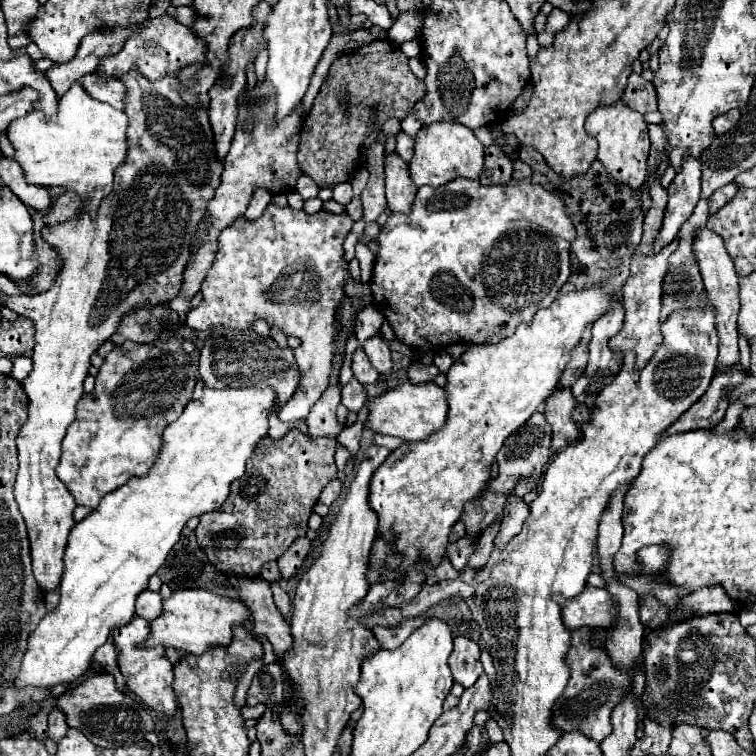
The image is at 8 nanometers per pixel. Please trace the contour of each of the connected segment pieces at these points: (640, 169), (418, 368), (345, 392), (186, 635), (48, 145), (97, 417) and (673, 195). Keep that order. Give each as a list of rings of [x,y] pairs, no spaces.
[[[619,100],[615,106],[597,108],[587,118],[585,128],[591,136],[597,138],[597,142],[599,142],[597,160],[605,166],[611,180],[639,190],[641,184],[645,182],[645,174],[647,174],[645,162],[647,162],[647,156],[649,156],[649,134],[647,134],[647,124],[643,120],[643,114],[631,110],[629,106],[625,106]]]
[[[413,362],[407,370],[407,378],[413,382],[413,384],[421,384],[421,382],[429,382],[433,380],[435,376],[439,374],[439,370],[431,364],[431,366],[423,366],[419,362]]]
[[[351,378],[349,384],[345,384],[341,388],[341,396],[343,396],[343,406],[347,410],[353,410],[353,412],[359,412],[363,408],[363,404],[367,402],[365,386],[359,384],[355,378]]]
[[[181,588],[175,590],[167,600],[163,600],[163,612],[155,620],[149,620],[149,638],[143,646],[173,646],[177,650],[185,650],[191,654],[201,654],[213,646],[227,646],[231,642],[231,628],[235,624],[249,624],[251,614],[241,600],[231,600],[223,596],[215,596],[207,590],[191,590]]]
[[[79,82],[61,96],[59,108],[51,120],[43,120],[39,112],[31,112],[13,120],[7,128],[7,138],[15,148],[13,160],[25,172],[27,184],[61,186],[75,190],[91,216],[95,216],[99,202],[113,190],[113,172],[127,154],[127,116],[123,110],[91,98]]]
[[[125,342],[115,346],[105,364],[99,368],[97,382],[91,394],[85,394],[77,404],[77,416],[67,428],[61,448],[61,460],[57,464],[57,476],[67,484],[77,504],[87,508],[97,508],[101,498],[123,484],[133,476],[145,476],[155,462],[161,448],[161,434],[169,422],[173,422],[187,402],[191,400],[193,388],[197,382],[197,368],[179,352],[167,352],[153,344],[135,344]]]
[[[685,158],[683,170],[675,176],[675,180],[669,186],[669,202],[665,208],[663,226],[655,238],[655,248],[663,248],[671,244],[679,228],[687,222],[687,218],[693,214],[693,208],[699,202],[701,194],[701,164],[697,158]]]

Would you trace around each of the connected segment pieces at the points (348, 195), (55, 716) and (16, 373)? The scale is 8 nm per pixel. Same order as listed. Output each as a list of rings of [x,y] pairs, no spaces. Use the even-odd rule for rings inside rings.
[[[343,182],[343,184],[337,184],[333,188],[333,200],[339,202],[341,206],[347,206],[353,198],[353,192],[351,192],[351,184],[349,182]]]
[[[53,708],[53,712],[49,714],[49,738],[59,744],[59,740],[67,734],[67,722],[65,716],[59,716],[59,710]]]
[[[17,356],[17,358],[13,358],[13,372],[11,372],[11,376],[15,378],[15,380],[23,380],[23,378],[27,378],[29,376],[29,372],[31,372],[31,358],[27,358],[27,356]]]

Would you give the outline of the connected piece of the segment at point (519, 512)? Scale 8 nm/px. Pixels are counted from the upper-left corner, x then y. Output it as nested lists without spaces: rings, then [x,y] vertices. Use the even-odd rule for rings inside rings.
[[[509,496],[509,500],[505,504],[505,516],[501,520],[499,534],[495,538],[495,546],[503,548],[503,544],[507,544],[507,540],[515,538],[521,532],[527,516],[529,516],[529,506],[521,498]]]

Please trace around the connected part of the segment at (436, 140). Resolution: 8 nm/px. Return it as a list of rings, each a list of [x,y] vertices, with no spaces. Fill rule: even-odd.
[[[435,122],[423,126],[415,136],[413,158],[409,160],[409,174],[415,186],[443,186],[459,178],[477,178],[483,170],[485,146],[473,136],[471,128],[457,122]]]

